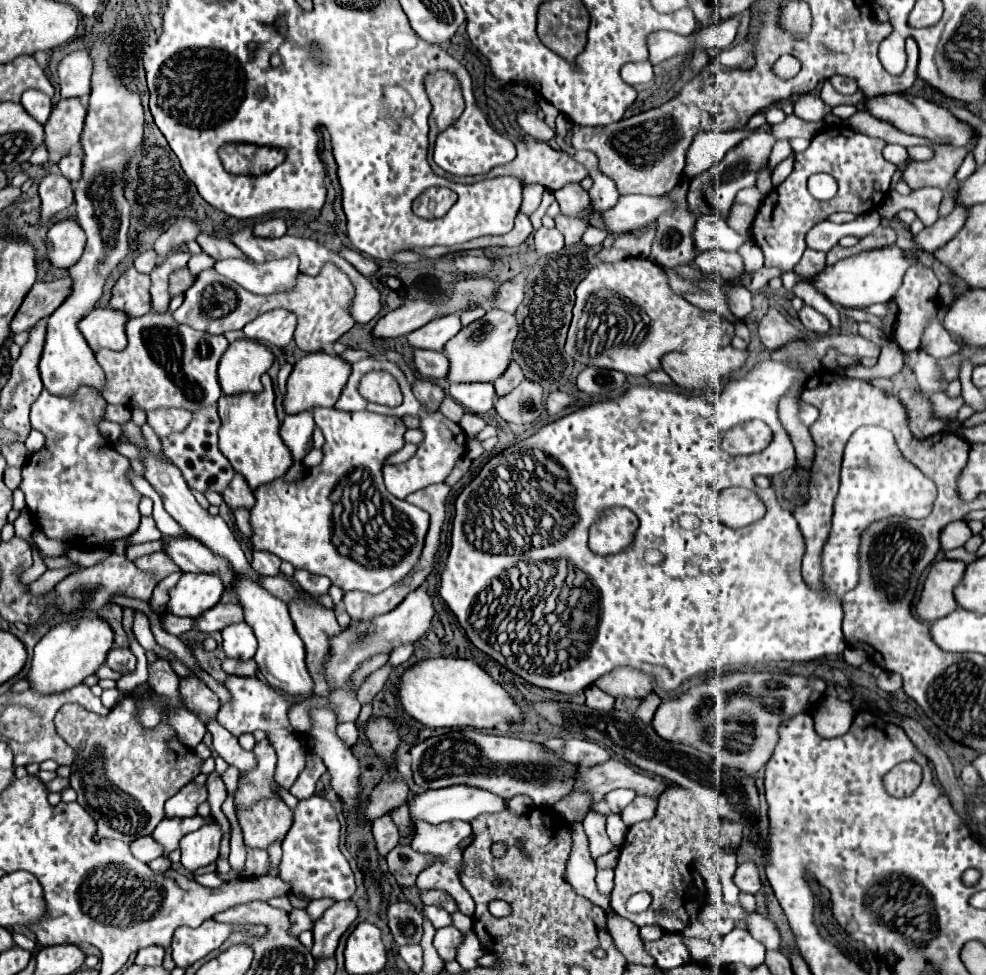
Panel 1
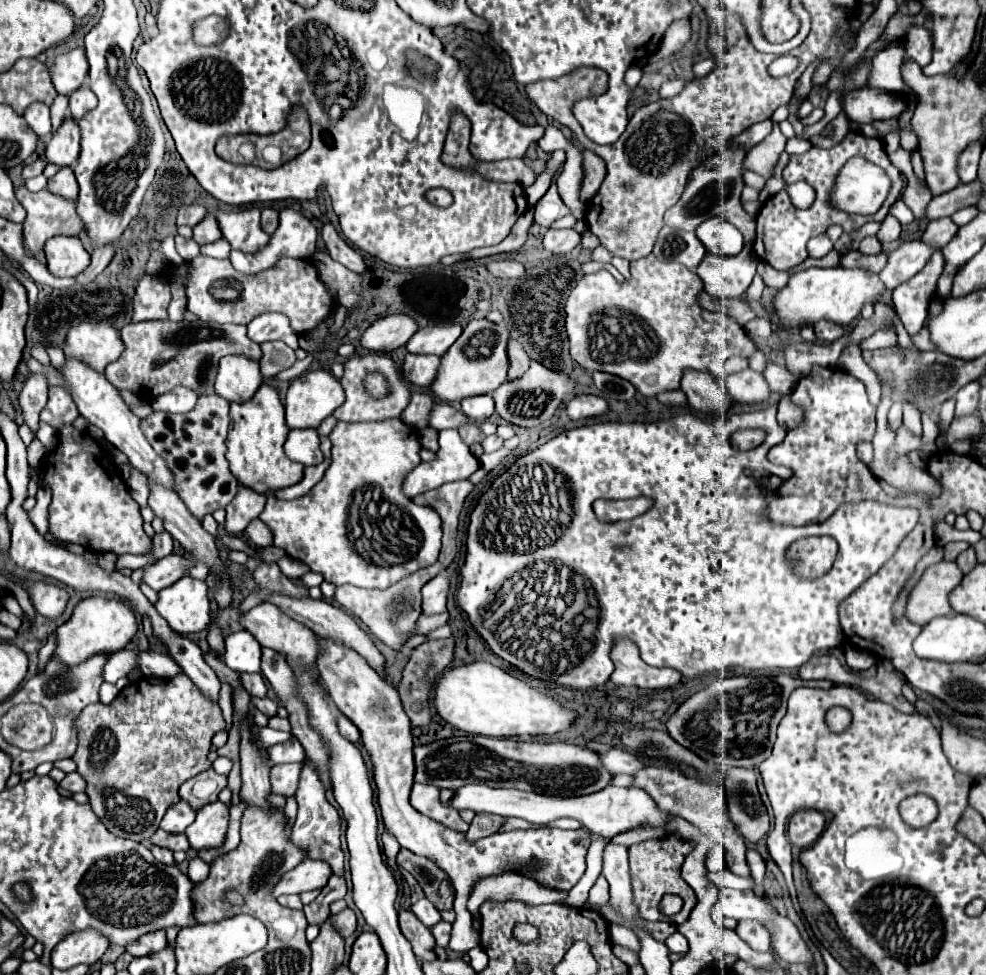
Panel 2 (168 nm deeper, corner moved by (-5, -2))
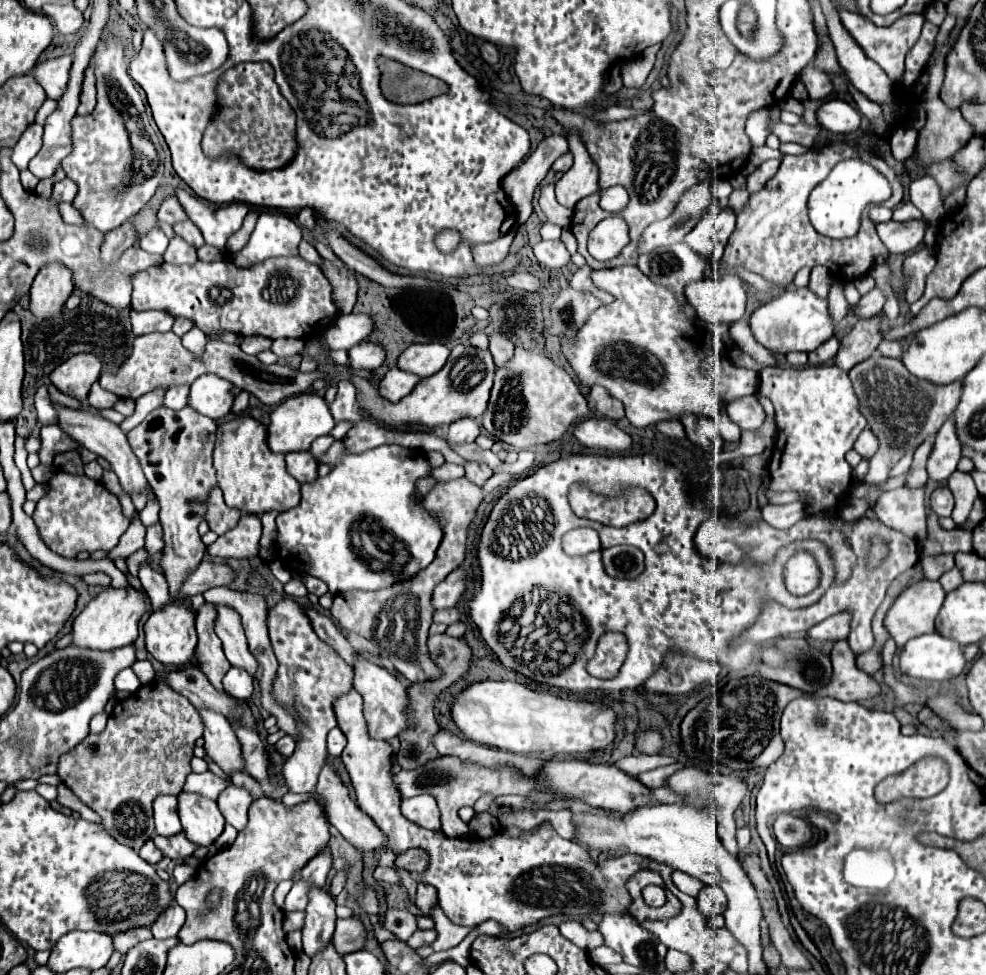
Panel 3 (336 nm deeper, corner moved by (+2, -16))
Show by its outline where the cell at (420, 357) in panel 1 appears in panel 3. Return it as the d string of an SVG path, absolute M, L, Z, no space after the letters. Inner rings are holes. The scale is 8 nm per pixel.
M392 368L388 370L388 374L380 380L380 396L390 400L390 402L400 402L404 396L408 396L416 384L420 382L420 378L416 374L404 372L400 368Z

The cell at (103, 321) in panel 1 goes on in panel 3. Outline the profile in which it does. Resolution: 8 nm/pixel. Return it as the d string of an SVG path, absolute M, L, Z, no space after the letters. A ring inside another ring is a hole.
M82 352L70 356L64 364L52 370L50 382L64 394L78 400L86 400L90 386L98 380L102 370L102 360L92 352Z

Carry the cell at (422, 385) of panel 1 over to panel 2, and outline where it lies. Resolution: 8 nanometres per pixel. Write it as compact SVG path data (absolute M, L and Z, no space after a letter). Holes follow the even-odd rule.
M439 402L433 406L431 410L431 420L429 420L429 426L435 428L435 430L445 430L445 428L461 428L465 424L471 424L465 414L459 414L451 404L445 404L445 402Z

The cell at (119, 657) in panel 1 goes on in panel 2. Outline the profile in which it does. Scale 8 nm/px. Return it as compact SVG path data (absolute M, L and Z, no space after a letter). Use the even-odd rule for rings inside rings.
M147 650L139 654L139 668L145 676L155 676L155 678L173 678L183 672L177 666L177 662L171 658L171 654L163 654L155 650Z

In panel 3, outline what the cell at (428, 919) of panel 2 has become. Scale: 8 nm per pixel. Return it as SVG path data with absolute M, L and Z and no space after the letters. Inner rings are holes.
M388 910L384 914L384 928L388 928L400 940L408 940L418 930L416 914L408 910Z

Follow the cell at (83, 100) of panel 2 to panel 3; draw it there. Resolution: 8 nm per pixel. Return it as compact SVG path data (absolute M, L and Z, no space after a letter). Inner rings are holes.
M92 68L86 70L84 74L84 80L82 80L82 92L80 92L80 106L78 106L78 114L80 116L86 116L94 110L96 106L96 78L94 78L94 72Z

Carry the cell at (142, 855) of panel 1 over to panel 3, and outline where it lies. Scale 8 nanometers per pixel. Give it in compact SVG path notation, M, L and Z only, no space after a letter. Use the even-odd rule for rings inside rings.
M184 832L180 836L172 836L172 838L154 836L154 844L164 856L168 856L172 860L178 860L178 862L184 860L188 854L192 854L198 848L196 844L190 844L190 840L186 840Z

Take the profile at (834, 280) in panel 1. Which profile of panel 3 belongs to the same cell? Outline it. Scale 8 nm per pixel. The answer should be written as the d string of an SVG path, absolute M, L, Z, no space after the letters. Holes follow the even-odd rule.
M786 288L778 298L762 304L750 316L754 338L774 354L788 354L792 350L812 352L834 336L834 320L828 310L828 298L816 296L810 288Z

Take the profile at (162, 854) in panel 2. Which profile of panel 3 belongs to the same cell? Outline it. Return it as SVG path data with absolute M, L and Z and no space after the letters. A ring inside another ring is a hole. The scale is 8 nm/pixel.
M148 840L142 848L140 848L140 856L148 862L148 864L152 864L152 866L156 866L164 856L162 856L162 852L152 844L152 840Z

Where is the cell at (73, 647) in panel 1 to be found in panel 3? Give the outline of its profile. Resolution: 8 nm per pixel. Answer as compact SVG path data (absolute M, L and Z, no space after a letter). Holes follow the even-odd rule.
M110 586L108 590L100 592L94 600L90 600L90 604L74 618L72 646L82 650L108 652L114 648L134 644L138 638L138 620L144 612L146 612L146 606L144 606L144 596L140 592L136 592L134 588L116 590Z

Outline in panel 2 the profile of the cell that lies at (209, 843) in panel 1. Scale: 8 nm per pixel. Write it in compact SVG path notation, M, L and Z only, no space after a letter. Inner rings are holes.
M217 800L197 810L197 818L191 826L187 826L185 834L191 842L191 848L199 852L203 848L221 846L225 842L227 826L229 826L229 806Z

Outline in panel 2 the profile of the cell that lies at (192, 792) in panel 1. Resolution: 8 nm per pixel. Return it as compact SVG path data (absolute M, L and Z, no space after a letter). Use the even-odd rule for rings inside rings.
M213 768L203 770L201 774L193 776L179 788L179 796L185 798L193 810L199 810L201 806L215 802L217 794L227 786L227 776L217 774Z

